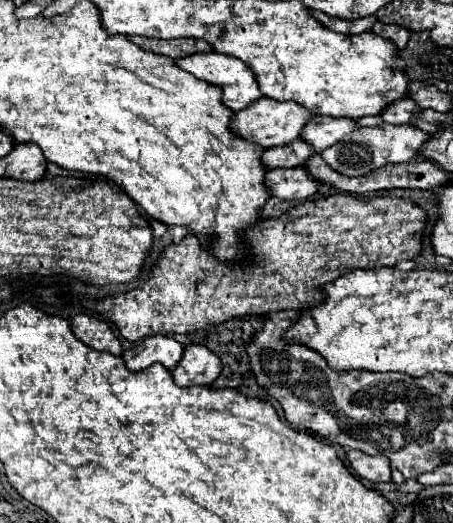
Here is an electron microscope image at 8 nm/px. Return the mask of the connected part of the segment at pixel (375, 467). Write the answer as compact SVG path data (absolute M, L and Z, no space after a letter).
M348 450L350 466L358 476L370 482L390 482L390 460L386 456L368 456L360 450Z

